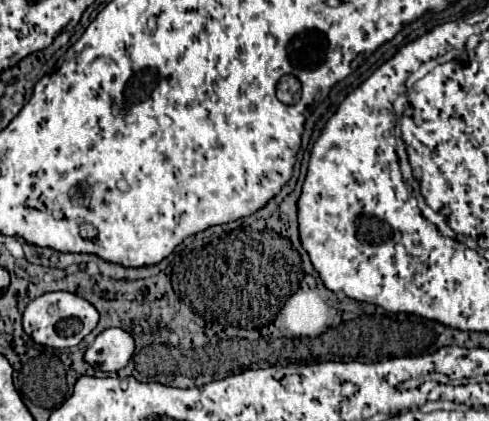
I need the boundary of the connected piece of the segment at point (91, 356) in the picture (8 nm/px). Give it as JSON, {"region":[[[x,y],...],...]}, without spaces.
{"region":[[[105,329],[97,335],[95,343],[87,349],[85,361],[101,371],[123,369],[135,353],[135,341],[123,329]]]}

